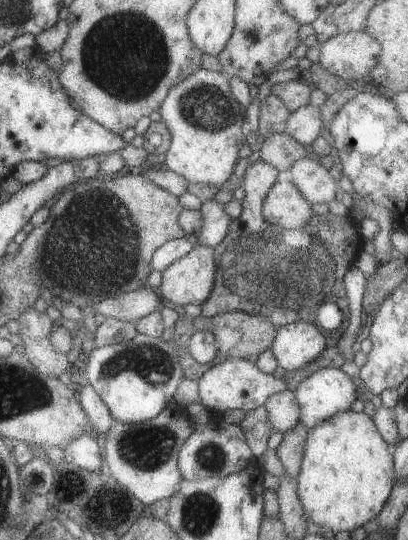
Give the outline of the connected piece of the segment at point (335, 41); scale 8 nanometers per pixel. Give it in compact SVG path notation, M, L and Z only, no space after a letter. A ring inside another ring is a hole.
M363 31L336 34L317 45L319 64L342 79L359 80L377 64L381 45Z

